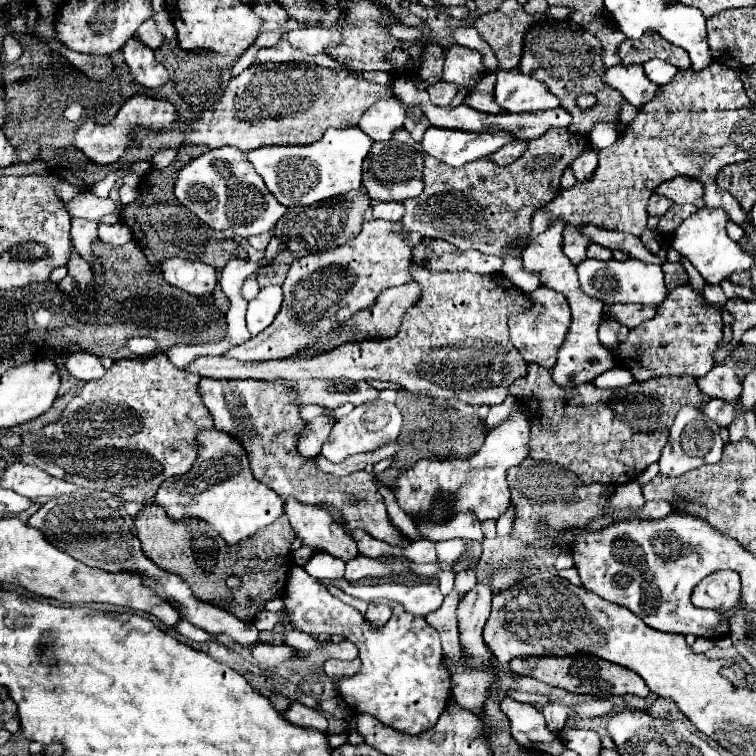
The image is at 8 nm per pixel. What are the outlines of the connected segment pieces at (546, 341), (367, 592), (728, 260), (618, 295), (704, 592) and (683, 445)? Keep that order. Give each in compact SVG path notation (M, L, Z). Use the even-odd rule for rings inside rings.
M543 286L527 296L533 296L533 308L525 308L523 312L509 316L511 342L521 352L525 362L533 362L533 364L539 364L539 366L551 370L557 360L557 348L565 340L567 328L571 324L569 304L561 292L555 292L555 290L549 290Z
M319 580L323 586L341 588L345 594L373 602L373 600L391 600L405 606L405 610L413 616L427 616L443 604L443 594L435 584L419 584L419 586L401 586L401 584L379 584L379 586L355 586L341 580Z
M701 208L693 216L689 216L685 222L679 224L679 228L671 234L669 246L681 252L707 282L721 282L729 278L737 270L749 270L753 268L755 256L747 254L735 240L731 240L725 232L727 224L727 212L721 208Z
M585 260L577 266L577 274L579 274L579 284L583 292L605 304L659 306L667 298L667 292L669 292L659 264L647 264L647 262L637 262L637 260L625 260L625 262Z
M723 570L723 572L715 572L707 576L705 580L701 580L691 594L691 602L701 608L713 608L717 612L727 612L729 608L739 606L741 602L739 590L741 590L739 574L731 570Z
M683 406L673 422L669 442L661 452L661 460L659 460L661 470L659 472L665 476L683 476L705 464L717 464L721 460L723 441L724 443L729 442L728 428L721 428L720 435L719 426L713 424L713 420L709 420L703 412L699 412L693 406Z

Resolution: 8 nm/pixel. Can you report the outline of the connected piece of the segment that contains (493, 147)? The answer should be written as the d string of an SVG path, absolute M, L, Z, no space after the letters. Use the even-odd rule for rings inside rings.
M427 128L421 150L437 160L441 160L447 166L461 166L465 162L479 160L483 156L489 156L497 152L503 144L513 142L515 136L507 132L495 132L495 134L483 134L483 132L457 132L457 130L445 130L445 128Z

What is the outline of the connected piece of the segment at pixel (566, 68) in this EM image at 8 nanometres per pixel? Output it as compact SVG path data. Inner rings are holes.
M541 20L537 24L529 26L529 32L525 32L525 44L523 44L523 56L519 64L519 72L525 72L525 76L535 76L535 80L541 80L561 102L561 106L567 108L573 116L573 124L569 124L569 132L589 134L589 128L597 124L597 120L607 122L619 122L621 104L625 98L621 92L609 88L601 76L605 74L603 56L601 56L601 42L591 34L585 32L579 24L561 20ZM581 92L589 92L597 98L597 104L589 110L581 110L577 106L577 96Z

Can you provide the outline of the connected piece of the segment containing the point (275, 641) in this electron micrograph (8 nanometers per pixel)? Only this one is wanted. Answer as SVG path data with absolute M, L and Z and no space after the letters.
M279 624L272 631L261 631L259 632L259 641L272 644L272 645L281 645L284 643L283 640L284 632L282 630L284 630L284 625Z

